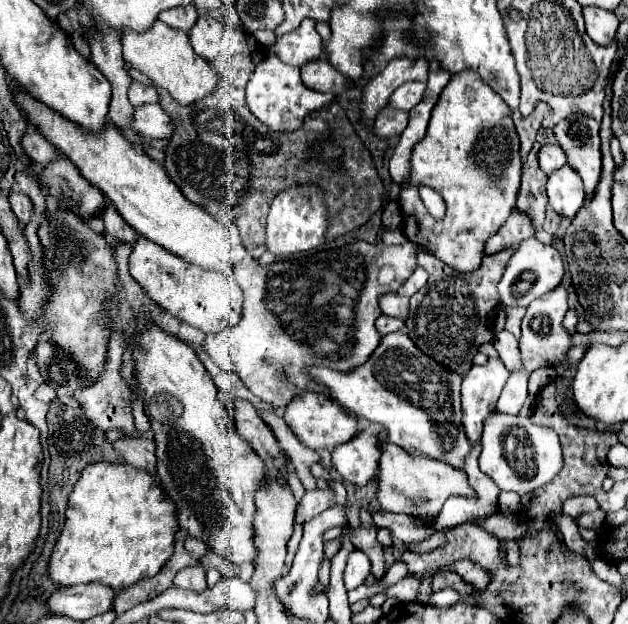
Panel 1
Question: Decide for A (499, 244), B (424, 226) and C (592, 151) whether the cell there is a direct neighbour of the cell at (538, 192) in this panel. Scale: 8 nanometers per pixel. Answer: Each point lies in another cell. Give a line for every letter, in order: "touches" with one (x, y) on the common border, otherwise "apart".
A: touches (526, 216)
B: touches (520, 184)
C: apart

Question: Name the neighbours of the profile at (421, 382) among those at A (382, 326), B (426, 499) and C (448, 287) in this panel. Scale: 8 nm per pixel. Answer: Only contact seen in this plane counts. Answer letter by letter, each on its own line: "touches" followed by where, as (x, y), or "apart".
A: touches (393, 331)
B: touches (423, 455)
C: touches (430, 355)

